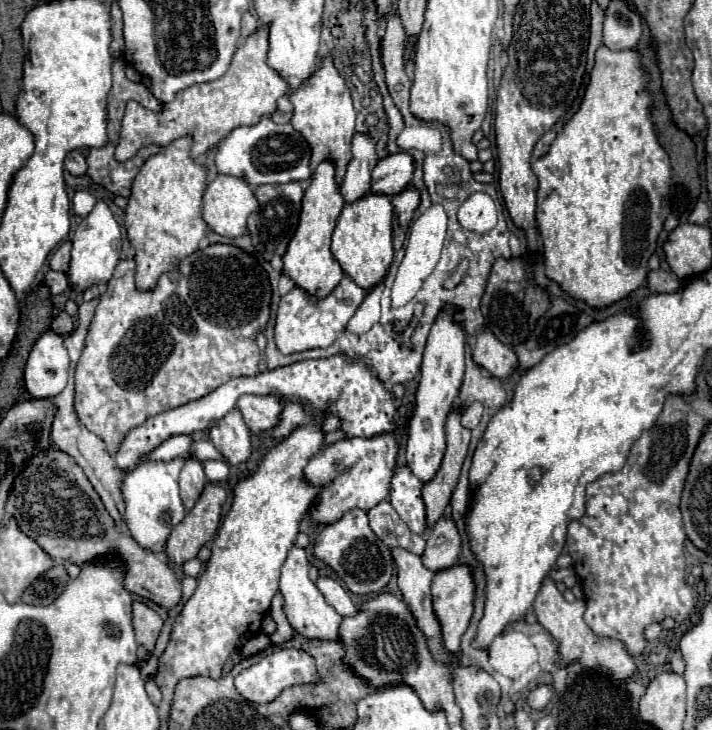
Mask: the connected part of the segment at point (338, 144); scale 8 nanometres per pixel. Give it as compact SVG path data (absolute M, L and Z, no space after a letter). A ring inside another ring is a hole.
M332 59L320 61L320 67L310 77L310 81L302 89L296 89L290 93L290 101L294 105L294 117L290 123L310 143L310 151L312 151L310 171L314 173L322 161L332 161L336 167L336 183L342 185L344 169L348 167L348 161L352 159L350 141L354 135L356 111L352 107L350 91L346 89L344 79L336 71Z

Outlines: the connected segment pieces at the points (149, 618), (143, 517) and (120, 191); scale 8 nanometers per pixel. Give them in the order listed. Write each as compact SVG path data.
M134 601L134 605L132 605L132 625L134 625L136 641L142 647L146 647L148 651L154 649L154 643L158 639L162 623L164 621L158 617L158 613L154 613L142 601Z
M198 439L198 443L194 441L188 457L174 459L174 461L142 461L134 469L124 471L124 475L120 479L120 493L122 493L122 501L124 501L126 527L128 527L130 535L134 537L134 541L142 549L148 549L154 555L164 553L164 545L166 545L170 531L186 515L182 499L180 499L180 491L178 491L178 475L180 475L184 461L194 459L194 457L200 461L222 459L222 455L216 451L216 447L210 441Z
M148 145L138 151L138 153L126 163L118 163L112 155L104 155L102 153L94 159L94 155L90 155L86 159L88 163L88 175L92 177L94 183L106 187L108 191L112 191L114 195L128 197L131 193L132 182L136 173L140 171L142 164L152 155L160 152L160 147L156 145Z

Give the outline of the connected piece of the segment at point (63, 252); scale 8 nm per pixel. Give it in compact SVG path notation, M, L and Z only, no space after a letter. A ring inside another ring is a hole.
M64 241L56 249L56 253L50 259L50 269L52 271L60 271L60 273L66 273L68 271L68 265L70 265L70 247L72 247L72 243L70 241Z

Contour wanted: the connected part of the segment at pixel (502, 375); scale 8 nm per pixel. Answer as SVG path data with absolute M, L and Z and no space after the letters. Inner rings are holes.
M484 331L484 335L478 337L474 349L472 349L472 359L476 365L484 367L492 377L496 379L506 379L512 375L514 365L516 365L516 355L512 349L504 347L490 331Z

